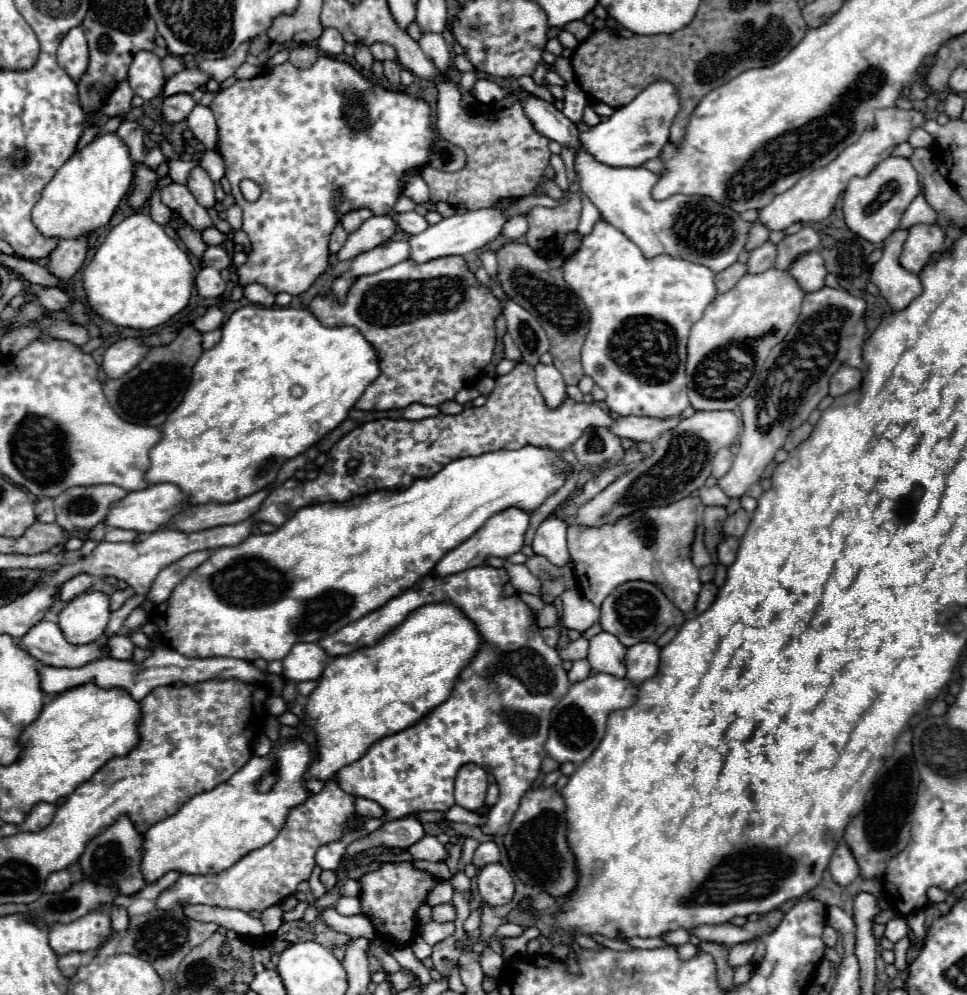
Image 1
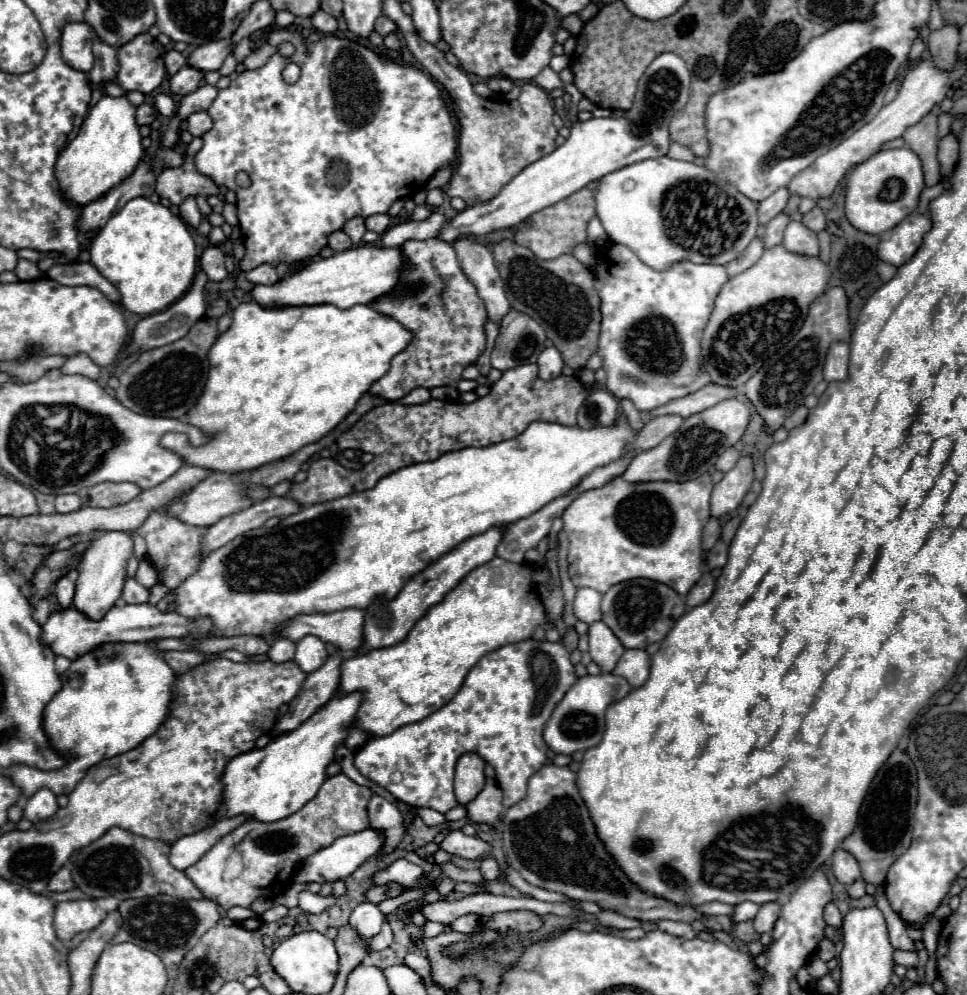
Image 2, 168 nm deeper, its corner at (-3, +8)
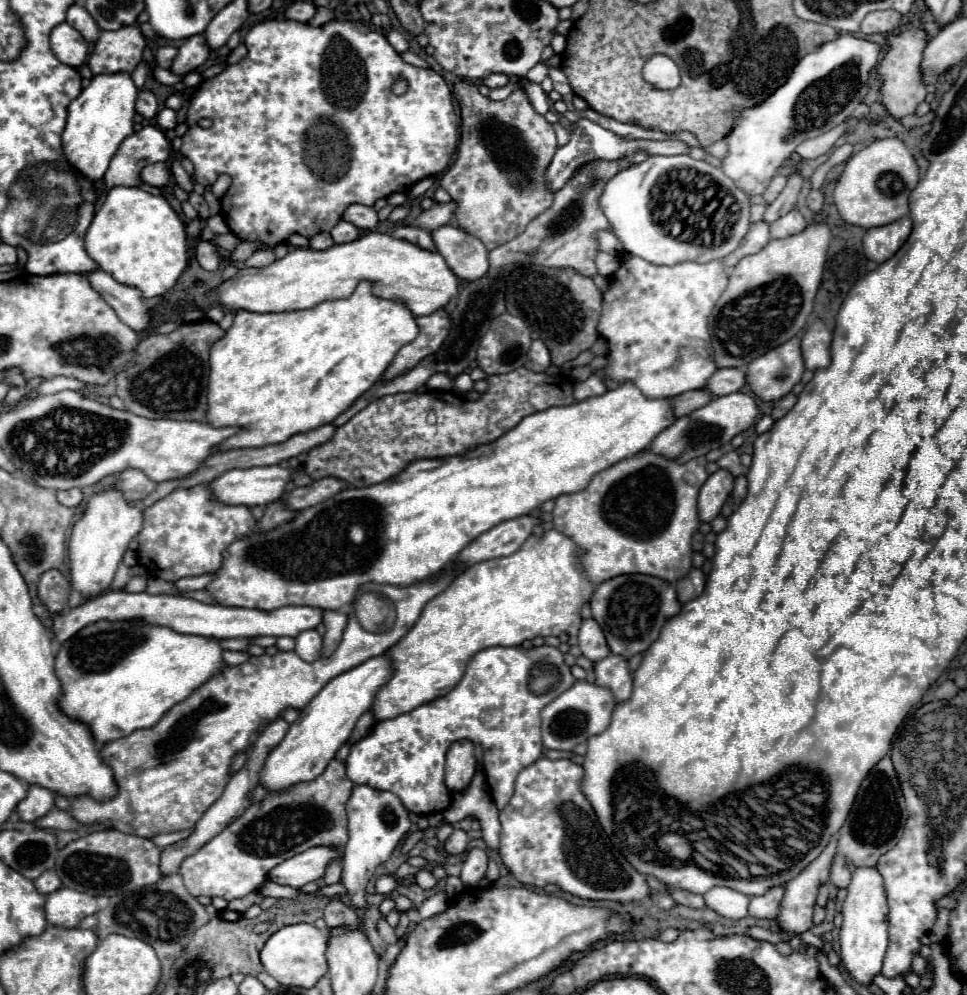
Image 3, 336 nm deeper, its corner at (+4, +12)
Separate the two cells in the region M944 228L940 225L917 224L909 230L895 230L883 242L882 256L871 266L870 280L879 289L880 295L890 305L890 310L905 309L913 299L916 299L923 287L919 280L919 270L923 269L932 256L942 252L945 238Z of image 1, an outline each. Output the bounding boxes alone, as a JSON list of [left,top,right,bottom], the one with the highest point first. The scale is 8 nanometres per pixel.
[[899,224,945,273],[869,230,923,311]]

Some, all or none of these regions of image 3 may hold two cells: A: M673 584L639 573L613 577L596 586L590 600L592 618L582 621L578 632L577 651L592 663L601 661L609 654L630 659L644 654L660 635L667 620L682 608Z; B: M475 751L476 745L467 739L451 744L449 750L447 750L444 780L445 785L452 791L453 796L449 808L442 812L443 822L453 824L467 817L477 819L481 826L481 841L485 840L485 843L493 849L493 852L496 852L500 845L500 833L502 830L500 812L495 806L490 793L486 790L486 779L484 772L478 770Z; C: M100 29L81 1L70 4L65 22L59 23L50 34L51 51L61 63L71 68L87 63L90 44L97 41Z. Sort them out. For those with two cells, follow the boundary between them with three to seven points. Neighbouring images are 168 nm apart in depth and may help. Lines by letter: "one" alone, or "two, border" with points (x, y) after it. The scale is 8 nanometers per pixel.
A: two, border (591, 618), (600, 627), (610, 653)
B: two, border (477, 769), (468, 787), (453, 795)
C: two, border (65, 22), (72, 26), (89, 44)

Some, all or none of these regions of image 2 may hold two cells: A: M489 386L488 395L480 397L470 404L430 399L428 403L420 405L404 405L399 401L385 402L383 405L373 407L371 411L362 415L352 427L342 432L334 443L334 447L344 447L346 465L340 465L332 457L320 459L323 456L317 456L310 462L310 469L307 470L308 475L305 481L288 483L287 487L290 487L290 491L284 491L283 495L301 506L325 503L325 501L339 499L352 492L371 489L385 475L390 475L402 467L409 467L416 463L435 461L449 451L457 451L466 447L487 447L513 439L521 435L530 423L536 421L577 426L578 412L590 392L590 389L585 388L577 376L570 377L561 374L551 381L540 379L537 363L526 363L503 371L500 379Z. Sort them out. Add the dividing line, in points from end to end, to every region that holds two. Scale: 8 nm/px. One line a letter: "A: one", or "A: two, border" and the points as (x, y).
A: one

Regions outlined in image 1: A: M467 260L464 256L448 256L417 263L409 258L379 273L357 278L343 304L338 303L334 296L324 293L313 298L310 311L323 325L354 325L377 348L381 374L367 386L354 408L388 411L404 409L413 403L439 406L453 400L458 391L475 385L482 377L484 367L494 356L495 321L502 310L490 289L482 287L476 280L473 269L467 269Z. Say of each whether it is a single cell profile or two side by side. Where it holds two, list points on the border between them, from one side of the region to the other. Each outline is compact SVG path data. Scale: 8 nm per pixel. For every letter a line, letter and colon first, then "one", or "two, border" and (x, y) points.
A: one

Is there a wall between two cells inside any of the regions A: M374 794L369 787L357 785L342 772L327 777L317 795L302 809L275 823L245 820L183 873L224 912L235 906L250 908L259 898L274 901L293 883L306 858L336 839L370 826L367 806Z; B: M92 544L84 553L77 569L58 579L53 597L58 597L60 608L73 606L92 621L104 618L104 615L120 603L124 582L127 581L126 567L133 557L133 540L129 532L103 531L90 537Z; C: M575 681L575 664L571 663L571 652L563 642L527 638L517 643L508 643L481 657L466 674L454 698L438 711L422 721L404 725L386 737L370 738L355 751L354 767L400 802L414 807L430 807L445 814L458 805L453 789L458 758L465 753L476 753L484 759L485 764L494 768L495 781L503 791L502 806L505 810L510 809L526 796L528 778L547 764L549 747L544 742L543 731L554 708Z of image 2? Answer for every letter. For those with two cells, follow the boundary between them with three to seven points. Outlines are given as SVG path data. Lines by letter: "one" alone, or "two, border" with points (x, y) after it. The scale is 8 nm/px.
A: one
B: two, border (77, 569), (78, 574), (71, 601), (72, 605)
C: one

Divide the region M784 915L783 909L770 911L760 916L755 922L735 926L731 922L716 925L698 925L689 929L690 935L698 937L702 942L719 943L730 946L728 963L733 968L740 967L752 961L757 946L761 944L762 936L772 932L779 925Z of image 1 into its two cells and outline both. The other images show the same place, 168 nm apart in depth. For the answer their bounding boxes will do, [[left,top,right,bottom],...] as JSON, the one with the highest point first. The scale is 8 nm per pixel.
[[689,909,784,947],[728,938,761,968]]

